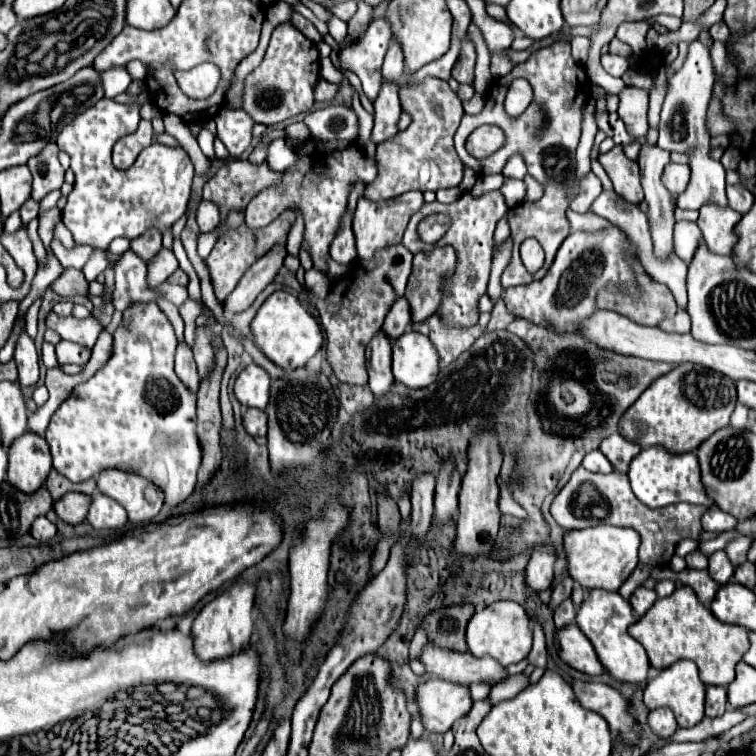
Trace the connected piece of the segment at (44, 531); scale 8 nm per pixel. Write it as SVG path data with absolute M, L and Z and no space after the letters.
M38 517L38 519L32 523L32 533L30 533L30 535L32 535L36 541L48 543L48 541L52 541L52 539L56 537L56 533L58 533L58 529L56 529L54 523L50 523L46 517Z

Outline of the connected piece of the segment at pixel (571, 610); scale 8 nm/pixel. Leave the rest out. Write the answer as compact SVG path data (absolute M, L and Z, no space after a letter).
M572 599L562 601L562 603L556 607L556 611L554 611L554 623L556 623L558 629L570 625L570 623L574 621L574 617L576 617L576 607L574 607Z

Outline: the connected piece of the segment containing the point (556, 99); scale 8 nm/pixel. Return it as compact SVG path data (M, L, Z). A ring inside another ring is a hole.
M552 43L550 47L534 51L532 57L526 63L516 65L508 75L496 79L490 85L488 93L486 93L484 111L478 113L478 115L464 115L460 127L454 135L456 151L462 159L462 163L472 167L478 175L480 173L482 175L502 173L504 165L508 163L508 159L512 155L522 155L526 165L528 165L528 173L534 175L540 183L544 183L546 193L544 193L542 199L538 199L534 203L522 203L522 205L508 211L508 225L512 229L514 247L512 247L512 259L510 259L508 267L502 273L502 287L504 289L514 287L514 285L528 285L532 281L540 281L548 273L548 269L554 261L554 255L558 251L558 245L570 233L570 227L568 227L568 221L566 221L566 215L564 215L566 209L568 209L568 201L564 201L564 193L572 187L572 177L574 177L574 169L576 169L576 147L578 147L580 133L582 133L582 111L586 107L588 95L590 95L590 85L588 85L588 75L584 71L584 65L580 65L572 59L568 43ZM518 77L526 79L532 85L534 99L518 119L508 119L508 115L504 113L504 97L506 97L506 91L508 91L510 83ZM482 125L500 127L506 135L506 141L490 157L474 159L466 151L464 143L466 143L466 137ZM528 237L534 237L546 253L544 267L534 275L526 271L526 267L520 259L520 253L518 253L520 243Z

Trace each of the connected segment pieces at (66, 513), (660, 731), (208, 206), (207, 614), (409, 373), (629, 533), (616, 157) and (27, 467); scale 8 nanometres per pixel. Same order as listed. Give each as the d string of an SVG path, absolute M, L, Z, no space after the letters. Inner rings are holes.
M66 493L64 497L60 497L60 501L54 503L54 509L56 509L56 515L68 525L80 525L88 515L90 503L92 503L90 495Z
M660 707L660 709L656 709L656 711L650 711L648 721L650 721L652 731L654 731L658 737L670 737L670 735L678 729L676 717L674 717L672 709L668 709L668 707Z
M202 201L196 213L196 223L202 233L208 233L220 225L220 207L212 201Z
M236 583L228 591L218 595L214 601L210 601L192 623L192 639L198 659L218 661L242 653L244 647L250 643L252 635L254 625L252 607L254 607L254 585L248 583Z
M406 331L392 345L394 377L410 389L424 389L432 385L440 373L438 361L436 347L418 331Z
M598 525L580 531L568 531L564 535L564 549L568 557L568 573L584 589L618 591L620 585L632 575L638 565L640 535L630 527Z
M616 145L608 153L600 155L598 161L606 169L606 173L614 185L614 191L620 197L624 197L626 201L632 201L632 203L644 201L642 183L640 183L640 167L636 161L632 161L624 155L620 145Z
M26 433L8 451L6 481L22 493L36 493L52 471L52 457L44 437Z

